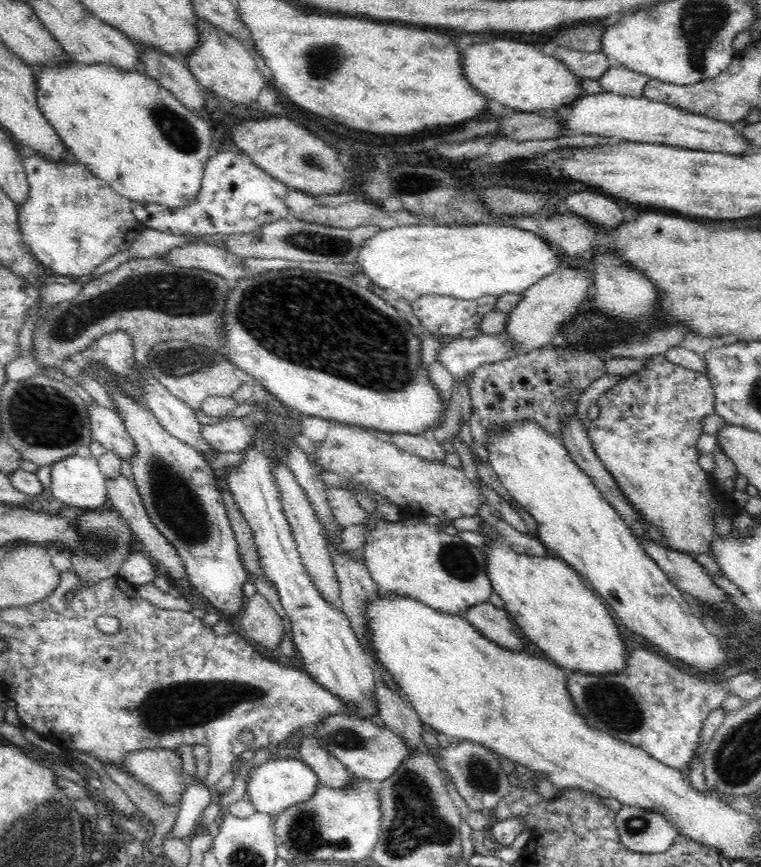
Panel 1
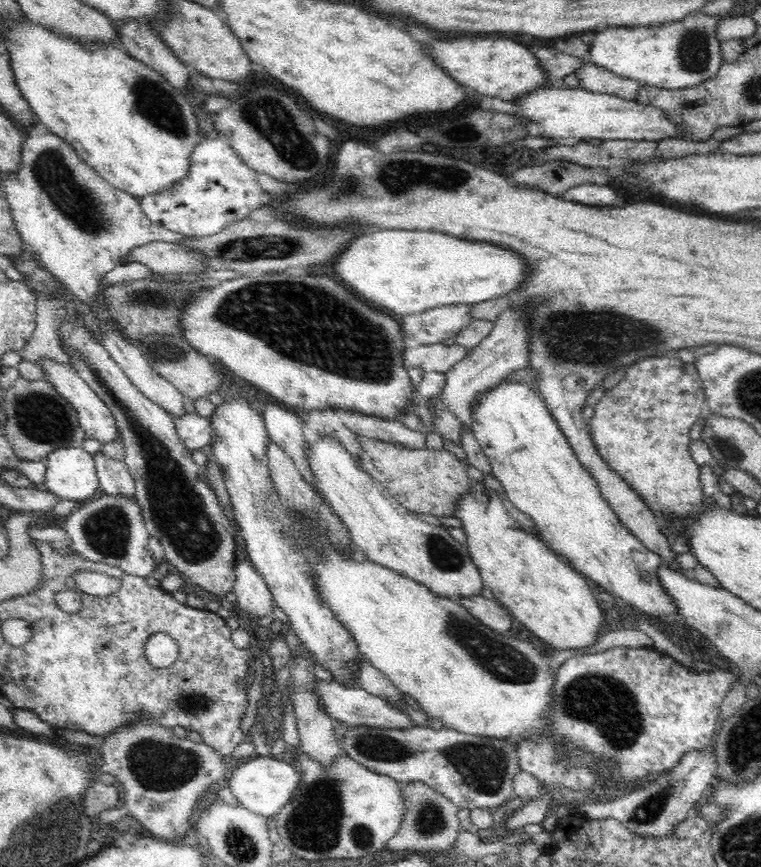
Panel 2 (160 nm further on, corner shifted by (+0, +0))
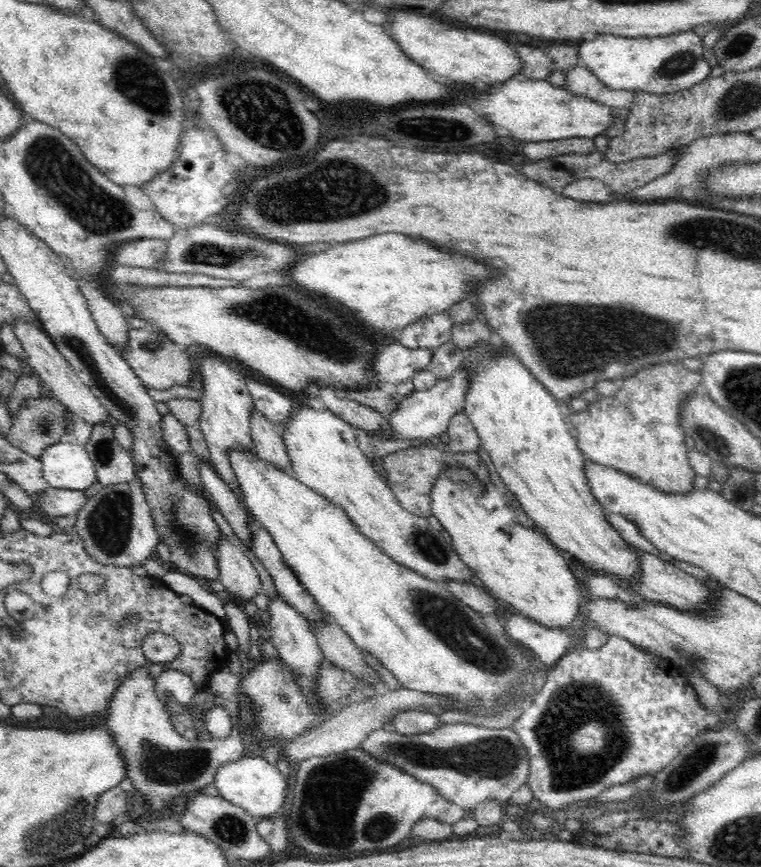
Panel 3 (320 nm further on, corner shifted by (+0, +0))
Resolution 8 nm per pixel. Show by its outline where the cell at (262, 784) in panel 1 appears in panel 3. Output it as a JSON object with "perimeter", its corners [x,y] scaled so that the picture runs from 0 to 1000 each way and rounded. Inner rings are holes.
{"perimeter":[[[331,870],[289,884],[280,897],[280,905],[286,910],[289,919],[321,932],[338,945],[355,943],[355,939],[365,937],[376,923],[378,909],[377,900],[364,885],[350,878],[347,873],[331,872]]]}

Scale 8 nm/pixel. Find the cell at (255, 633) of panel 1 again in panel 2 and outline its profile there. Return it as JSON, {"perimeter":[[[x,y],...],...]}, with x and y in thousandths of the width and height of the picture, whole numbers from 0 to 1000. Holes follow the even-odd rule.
{"perimeter":[[[323,646],[310,651],[310,669],[305,683],[310,686],[313,704],[330,707],[338,715],[357,710],[361,693],[348,667]]]}

